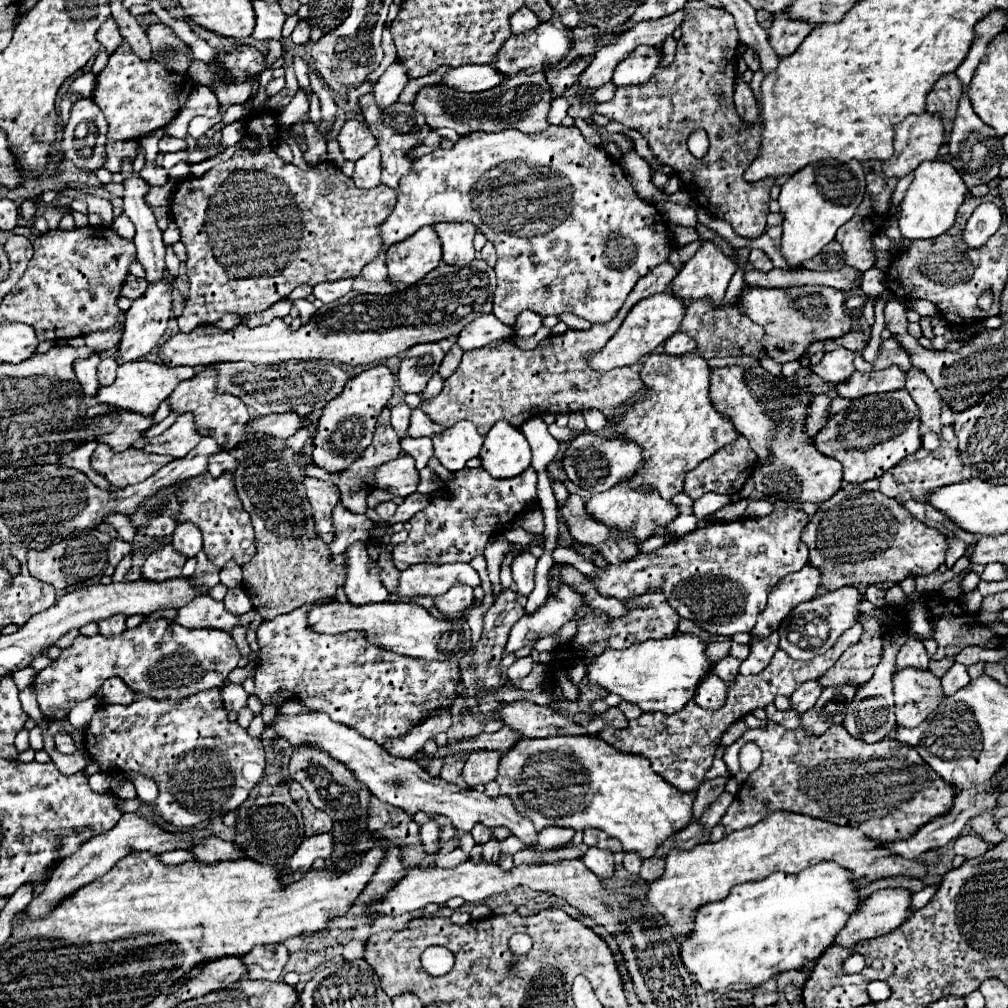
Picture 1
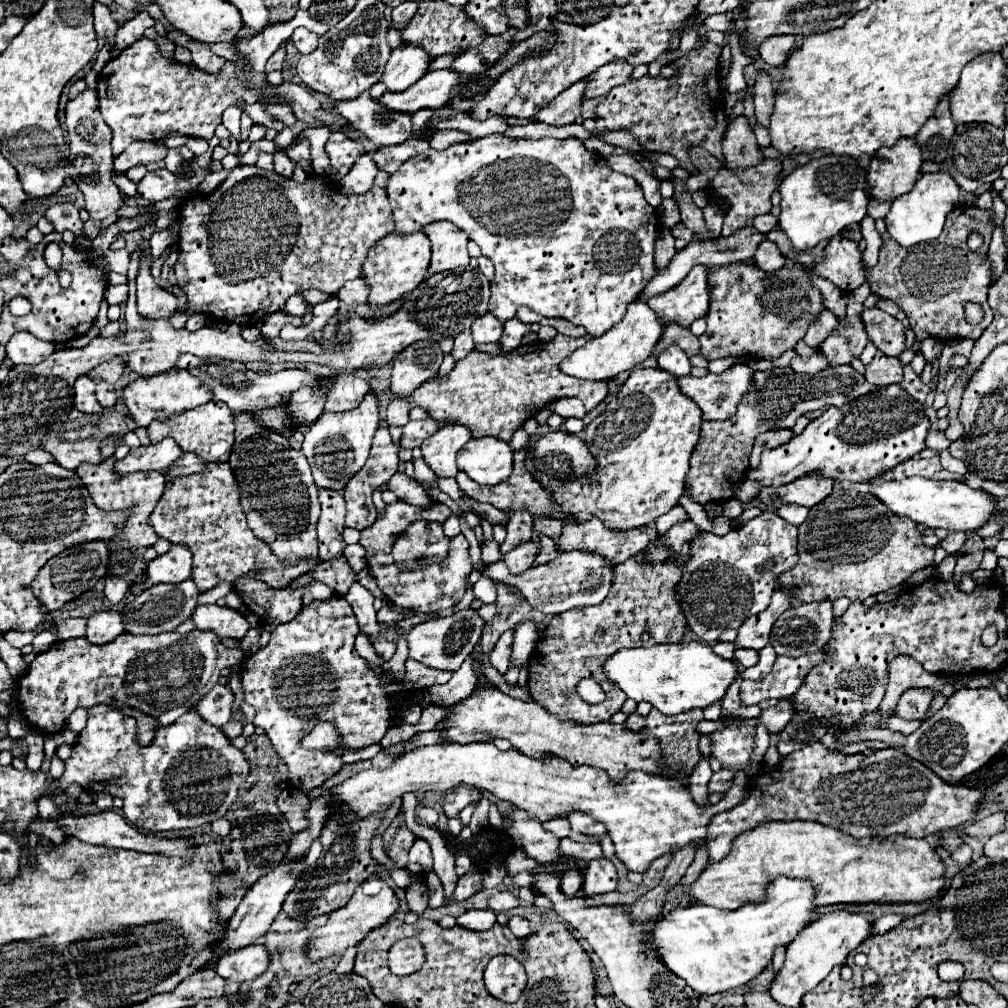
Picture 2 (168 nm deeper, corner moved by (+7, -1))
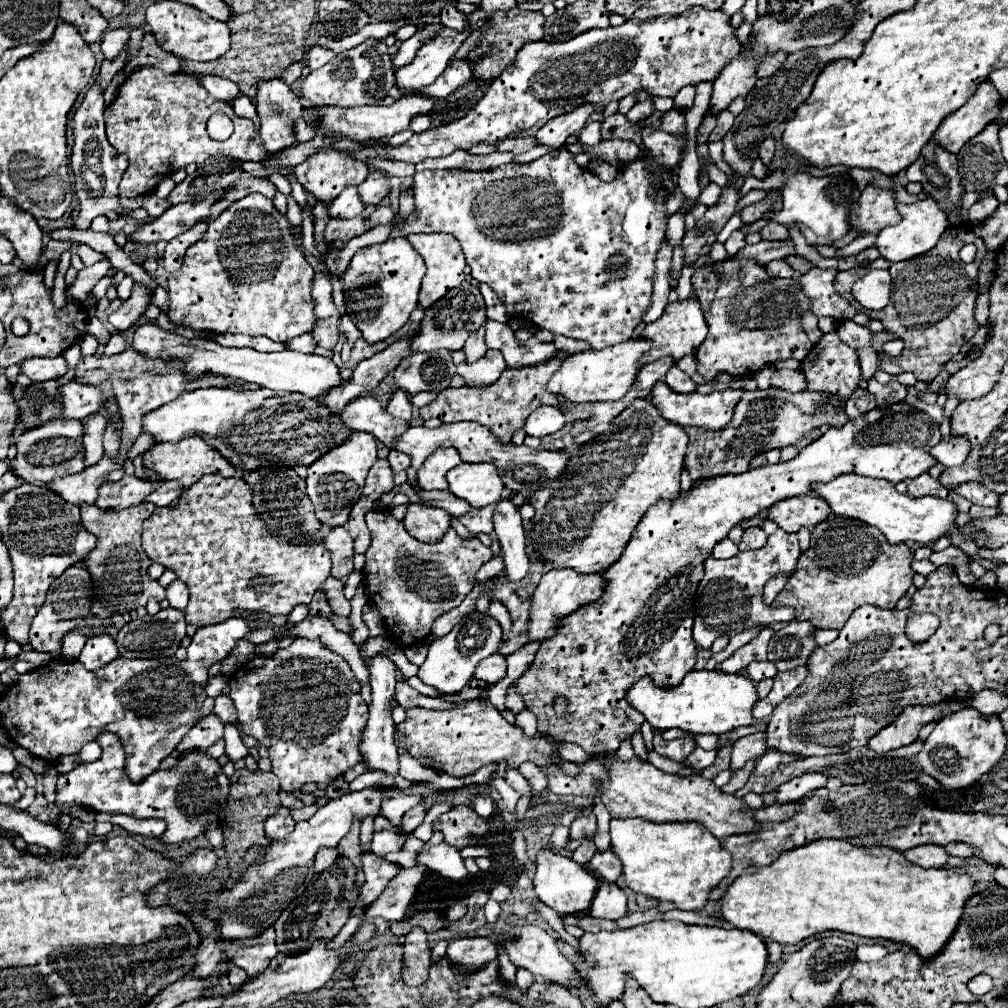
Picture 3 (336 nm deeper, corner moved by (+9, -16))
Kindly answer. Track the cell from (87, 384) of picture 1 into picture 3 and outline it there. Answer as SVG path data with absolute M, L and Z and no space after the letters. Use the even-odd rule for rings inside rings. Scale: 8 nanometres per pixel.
M97 412L93 416L89 416L83 422L83 446L85 446L85 466L97 464L97 460L103 456L103 424L107 422L107 418Z

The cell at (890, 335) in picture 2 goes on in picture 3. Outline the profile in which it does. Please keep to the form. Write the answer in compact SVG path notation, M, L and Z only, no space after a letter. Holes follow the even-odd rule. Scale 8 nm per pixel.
M847 320L843 322L839 328L837 328L839 336L843 342L847 342L851 348L869 348L873 346L873 332L867 328L867 326L859 326L855 324L853 320Z

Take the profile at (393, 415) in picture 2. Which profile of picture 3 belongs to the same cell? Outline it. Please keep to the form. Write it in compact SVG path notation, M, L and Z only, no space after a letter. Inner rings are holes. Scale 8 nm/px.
M395 390L393 398L387 404L387 412L391 416L395 416L395 418L411 422L411 402L409 402L409 396L403 390Z

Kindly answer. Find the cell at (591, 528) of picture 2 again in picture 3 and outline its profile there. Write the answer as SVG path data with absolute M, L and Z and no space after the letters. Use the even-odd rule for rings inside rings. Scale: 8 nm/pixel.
M555 568L543 574L531 606L531 624L529 624L529 640L545 640L555 634L555 628L561 624L561 618L575 612L581 604L595 602L601 598L603 590L607 586L605 572L591 572L591 574L579 574L573 568Z

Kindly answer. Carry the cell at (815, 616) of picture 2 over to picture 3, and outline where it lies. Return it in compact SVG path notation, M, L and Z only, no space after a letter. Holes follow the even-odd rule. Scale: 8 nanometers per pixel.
M791 620L771 636L767 660L773 662L777 670L793 670L807 664L815 648L815 626L809 620Z

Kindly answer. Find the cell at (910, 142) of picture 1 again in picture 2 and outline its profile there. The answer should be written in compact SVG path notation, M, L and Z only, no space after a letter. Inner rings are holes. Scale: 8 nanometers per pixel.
M903 139L891 149L879 149L869 163L869 197L895 201L909 193L919 179L921 165L921 149L913 139Z

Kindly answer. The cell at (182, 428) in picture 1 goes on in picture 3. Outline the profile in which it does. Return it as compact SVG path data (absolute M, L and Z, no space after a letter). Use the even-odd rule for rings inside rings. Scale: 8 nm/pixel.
M125 474L117 482L103 484L95 504L101 508L129 508L143 502L157 486L159 482L137 478L135 474Z

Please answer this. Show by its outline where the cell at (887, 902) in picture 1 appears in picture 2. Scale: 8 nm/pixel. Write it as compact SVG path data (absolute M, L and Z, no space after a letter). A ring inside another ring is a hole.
M833 911L817 921L809 923L789 945L787 945L787 957L781 967L781 971L775 975L769 995L785 1005L785 1007L801 1007L801 997L817 987L835 965L845 963L847 955L861 945L863 939L869 937L871 927L871 915L859 915L849 911Z

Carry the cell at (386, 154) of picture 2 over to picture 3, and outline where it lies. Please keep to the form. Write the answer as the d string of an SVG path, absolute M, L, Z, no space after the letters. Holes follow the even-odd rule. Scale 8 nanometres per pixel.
M375 170L357 188L359 188L359 194L363 194L365 204L379 204L389 194L389 188L391 188L389 182L391 182L389 174L381 172L381 170Z

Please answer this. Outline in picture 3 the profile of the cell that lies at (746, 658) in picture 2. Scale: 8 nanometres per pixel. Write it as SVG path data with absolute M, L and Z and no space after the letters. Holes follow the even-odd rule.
M765 660L765 662L751 662L747 666L747 678L753 680L753 682L759 682L763 678L773 678L775 674L777 674L777 668L771 666L769 660Z

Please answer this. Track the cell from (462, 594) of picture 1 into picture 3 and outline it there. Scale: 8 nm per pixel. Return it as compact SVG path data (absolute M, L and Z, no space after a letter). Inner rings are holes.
M369 510L367 526L371 532L371 546L365 552L363 576L369 600L385 618L387 636L397 644L407 646L415 644L415 640L423 640L441 614L463 602L465 594L471 592L475 584L477 570L493 558L491 550L477 538L461 540L453 528L437 542L415 540L389 510Z

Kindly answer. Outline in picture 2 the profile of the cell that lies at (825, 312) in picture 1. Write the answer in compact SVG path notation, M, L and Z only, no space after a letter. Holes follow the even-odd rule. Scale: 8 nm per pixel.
M729 263L711 267L709 283L709 313L707 331L699 337L699 355L703 359L753 355L761 359L777 359L787 349L793 349L807 333L807 327L823 311L823 297L819 289L805 281L805 267L801 263L767 273L755 263Z

